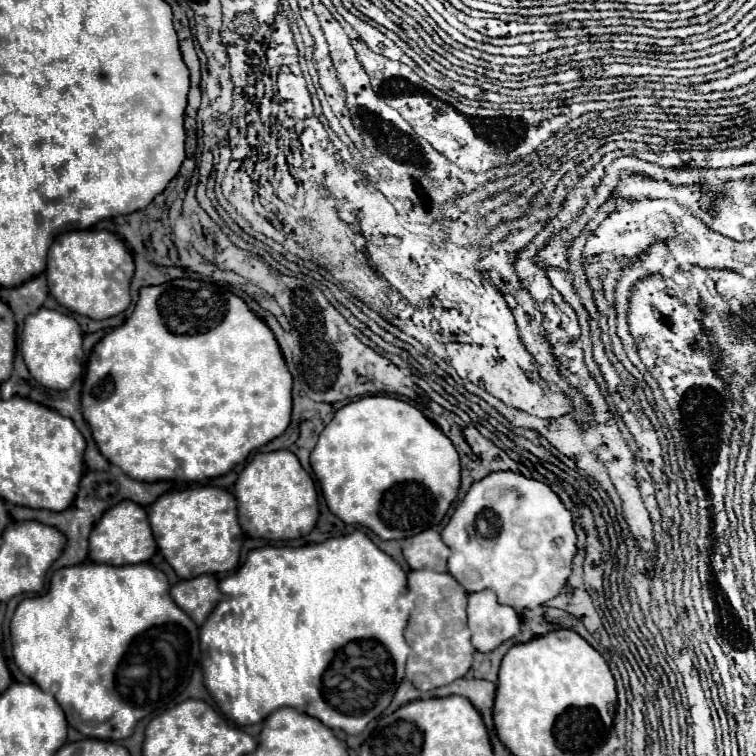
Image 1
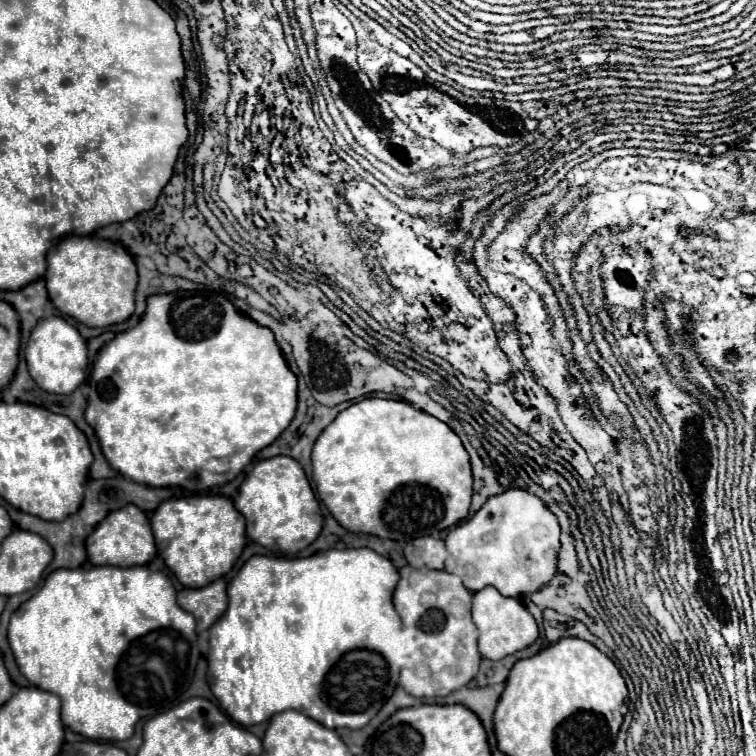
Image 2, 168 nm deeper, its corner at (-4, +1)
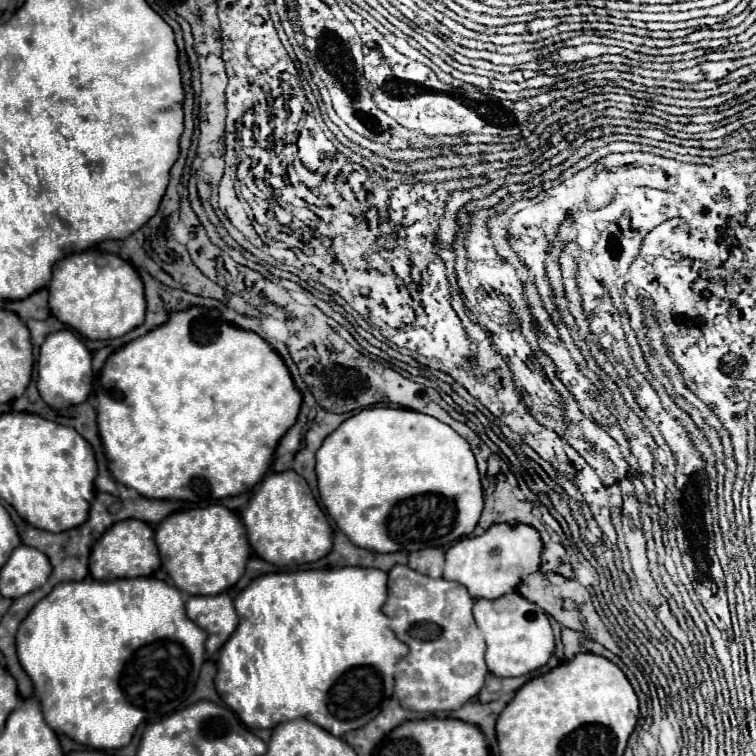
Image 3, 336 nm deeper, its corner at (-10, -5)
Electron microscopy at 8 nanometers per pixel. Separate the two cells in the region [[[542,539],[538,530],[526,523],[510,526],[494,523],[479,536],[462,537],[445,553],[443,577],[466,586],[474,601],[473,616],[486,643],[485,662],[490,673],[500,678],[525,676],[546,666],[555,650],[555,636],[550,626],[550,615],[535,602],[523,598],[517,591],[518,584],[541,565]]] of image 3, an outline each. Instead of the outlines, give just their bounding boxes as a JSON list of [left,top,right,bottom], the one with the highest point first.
[[443,523,542,599],[473,589,555,678]]

